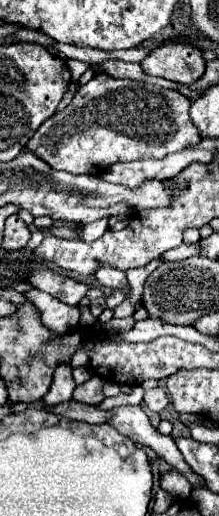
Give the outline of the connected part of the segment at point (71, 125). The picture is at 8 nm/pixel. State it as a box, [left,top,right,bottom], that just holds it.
[26,75,200,175]

